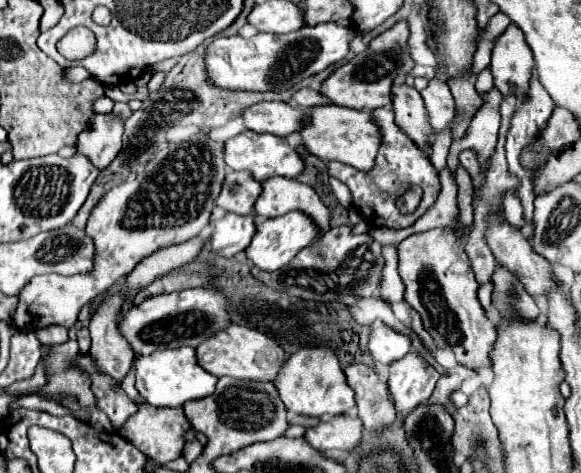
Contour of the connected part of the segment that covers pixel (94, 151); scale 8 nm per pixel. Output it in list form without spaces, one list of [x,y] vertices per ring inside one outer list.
[[[108,113],[108,115],[94,115],[90,125],[78,135],[78,151],[84,153],[98,169],[106,169],[122,147],[122,133],[124,133],[124,119]]]

